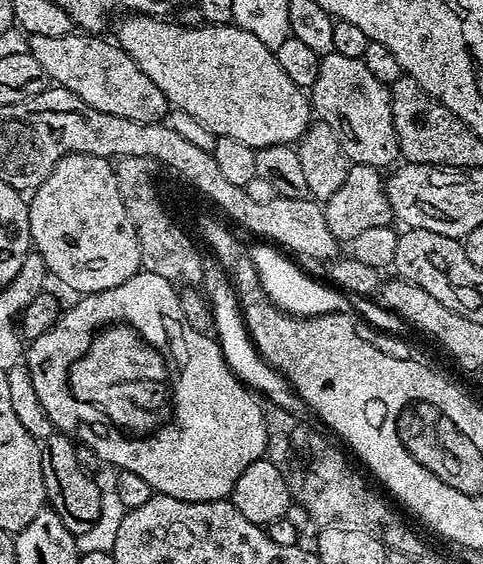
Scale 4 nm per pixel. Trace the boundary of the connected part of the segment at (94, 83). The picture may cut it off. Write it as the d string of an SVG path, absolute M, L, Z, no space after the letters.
M72 33L57 37L28 34L27 51L45 69L52 84L81 97L85 105L93 105L93 109L101 113L113 113L113 117L129 117L129 121L142 123L166 120L169 104L165 93L145 77L137 61L133 61L118 42L111 40L110 43L103 37L99 33Z

